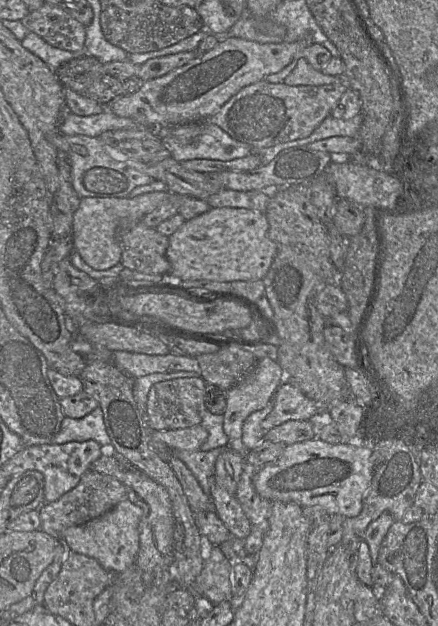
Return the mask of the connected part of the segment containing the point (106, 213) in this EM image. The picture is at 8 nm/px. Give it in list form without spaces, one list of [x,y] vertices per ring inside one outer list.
[[[151,192],[135,198],[81,198],[73,217],[74,251],[79,253],[83,261],[95,270],[107,270],[121,261],[119,230],[122,226],[135,225],[145,215],[152,212],[164,201],[177,204],[178,213],[187,221],[207,212],[210,206],[205,200],[172,192]]]

